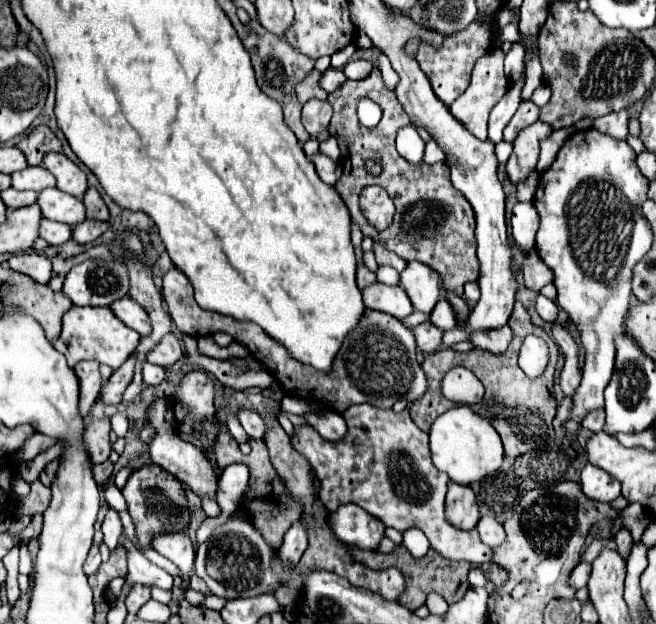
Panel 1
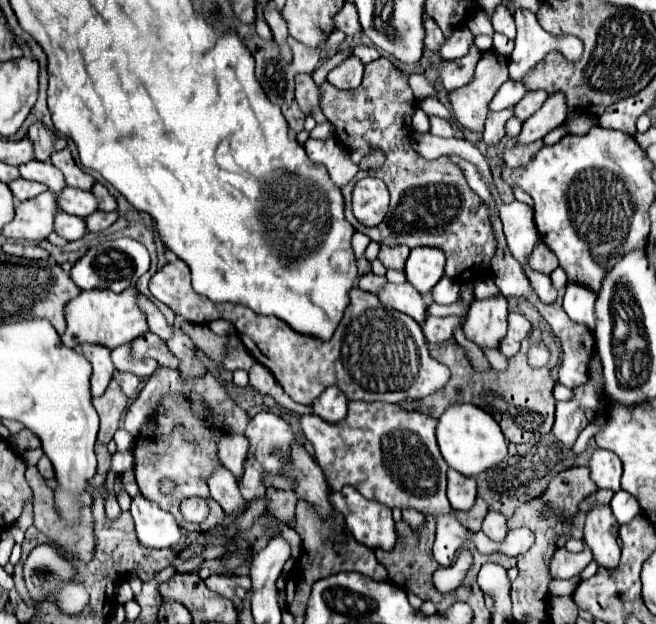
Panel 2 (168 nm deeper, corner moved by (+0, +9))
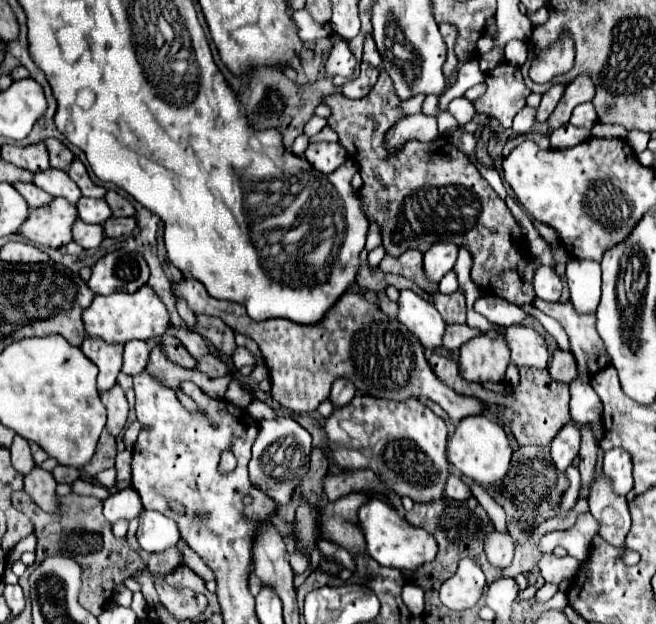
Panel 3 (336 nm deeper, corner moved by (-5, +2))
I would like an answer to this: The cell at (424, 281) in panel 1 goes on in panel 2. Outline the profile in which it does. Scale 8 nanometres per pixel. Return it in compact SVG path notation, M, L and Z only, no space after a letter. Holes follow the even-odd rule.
M413 248L405 262L407 282L413 284L421 296L429 296L431 288L443 278L445 256L437 248Z

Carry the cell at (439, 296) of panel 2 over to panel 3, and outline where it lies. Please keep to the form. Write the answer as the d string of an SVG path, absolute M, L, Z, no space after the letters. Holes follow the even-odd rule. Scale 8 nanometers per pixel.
M448 271L442 281L440 281L440 293L454 293L458 289L458 279L456 279L456 273L454 271Z

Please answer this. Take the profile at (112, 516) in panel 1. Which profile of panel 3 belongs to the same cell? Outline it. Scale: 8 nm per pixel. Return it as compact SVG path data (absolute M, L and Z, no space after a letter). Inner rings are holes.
M124 489L104 499L104 517L114 525L118 521L132 521L142 511L140 497L134 489Z

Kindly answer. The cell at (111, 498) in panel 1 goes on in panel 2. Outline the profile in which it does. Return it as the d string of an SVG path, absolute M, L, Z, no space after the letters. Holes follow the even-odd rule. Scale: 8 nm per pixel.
M135 496L131 500L129 512L135 520L137 538L143 546L175 550L181 544L183 530L179 528L177 520L173 518L173 514L161 510L155 502L143 496Z

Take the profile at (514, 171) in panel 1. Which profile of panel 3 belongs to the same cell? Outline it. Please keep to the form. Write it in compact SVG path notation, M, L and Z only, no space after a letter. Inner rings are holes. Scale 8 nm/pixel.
M588 73L576 77L568 87L566 87L566 93L564 97L560 99L558 107L554 109L554 113L550 115L548 119L548 125L550 129L558 129L562 125L568 123L572 111L576 105L584 103L584 101L592 101L594 97L594 85L592 85L592 79L588 77Z

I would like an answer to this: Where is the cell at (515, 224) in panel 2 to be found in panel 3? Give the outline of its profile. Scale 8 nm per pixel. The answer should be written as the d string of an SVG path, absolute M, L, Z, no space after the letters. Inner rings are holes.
M538 267L534 275L534 289L536 289L536 297L554 303L560 299L562 281L552 267Z

